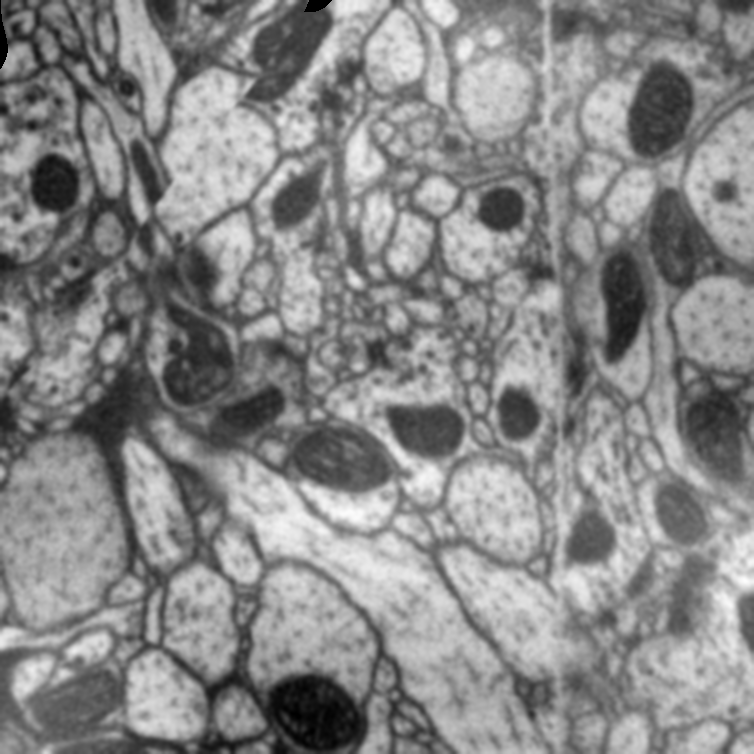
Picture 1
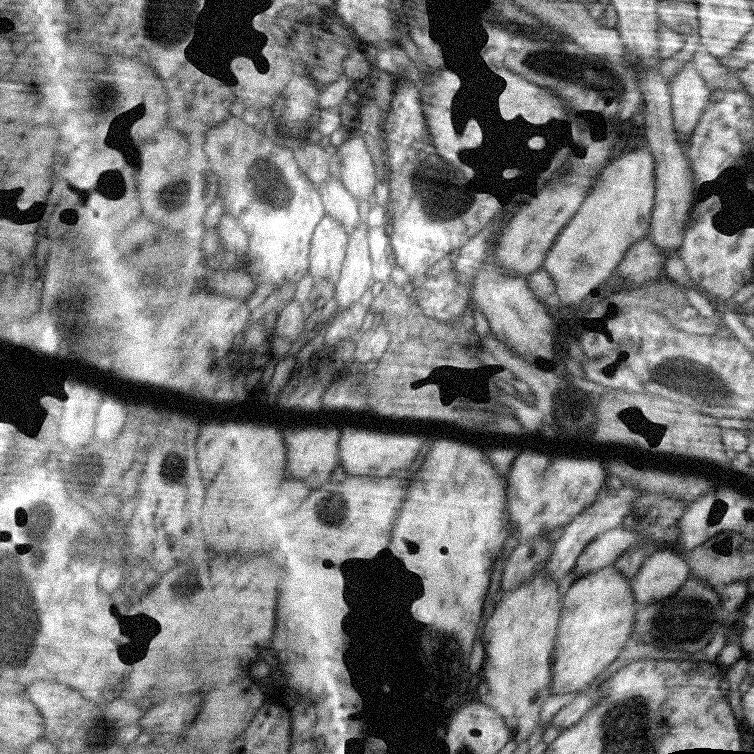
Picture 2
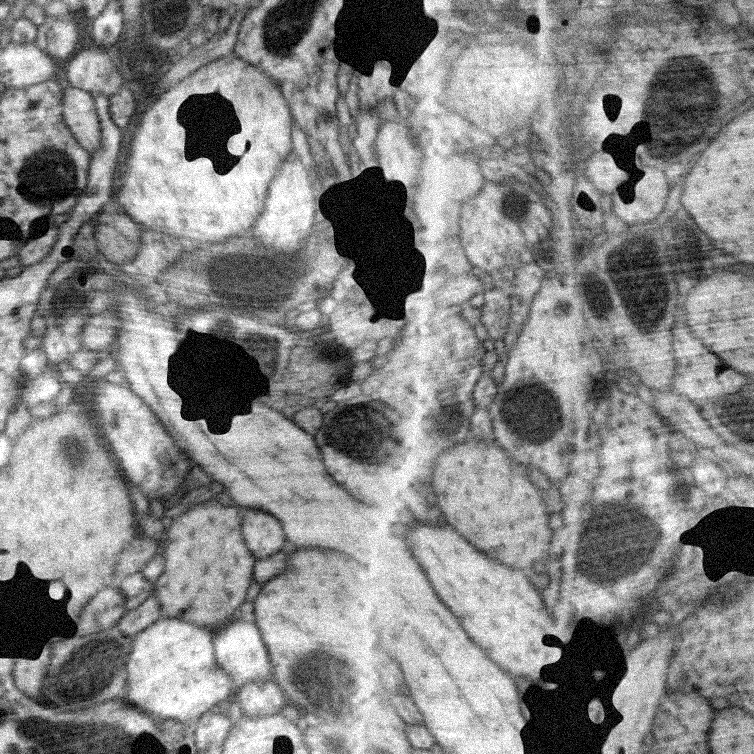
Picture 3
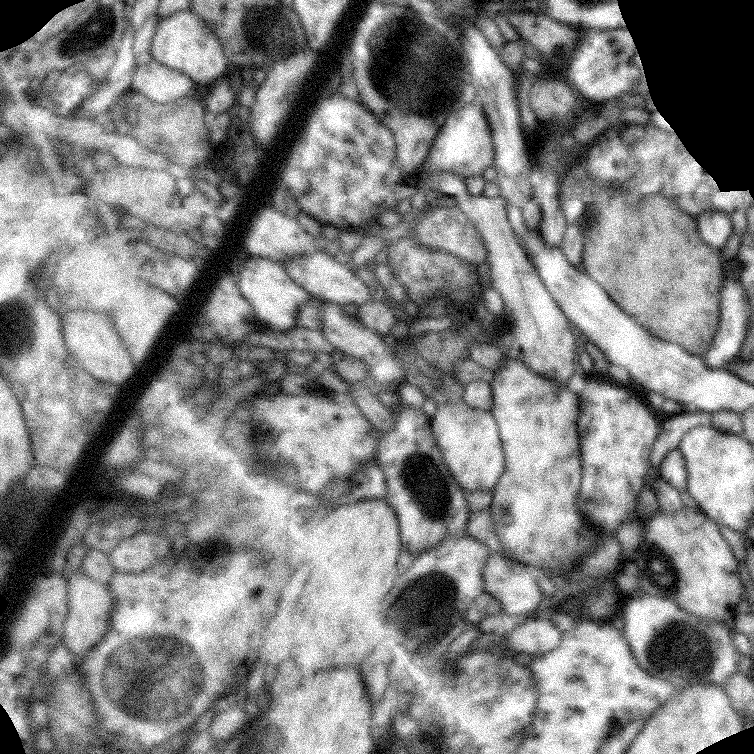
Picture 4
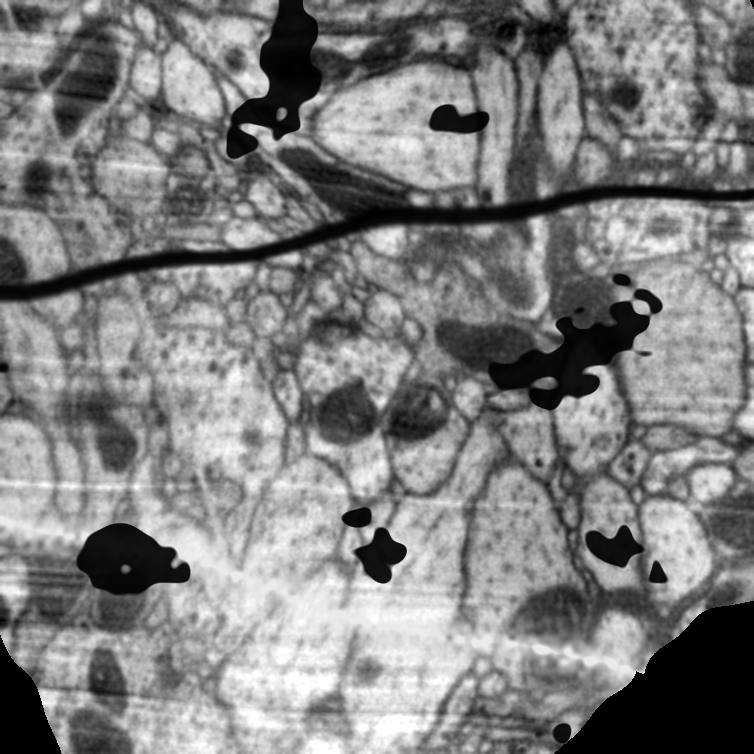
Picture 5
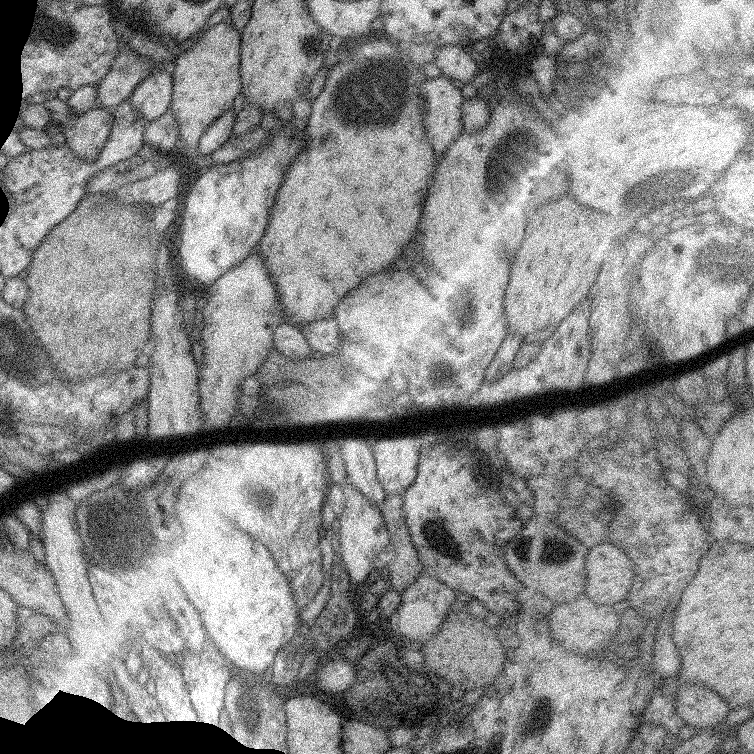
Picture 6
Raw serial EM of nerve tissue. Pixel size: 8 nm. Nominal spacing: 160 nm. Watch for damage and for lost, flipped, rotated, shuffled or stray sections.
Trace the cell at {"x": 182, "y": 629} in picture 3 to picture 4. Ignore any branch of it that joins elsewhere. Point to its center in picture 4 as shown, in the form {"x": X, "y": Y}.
{"x": 725, "y": 465}

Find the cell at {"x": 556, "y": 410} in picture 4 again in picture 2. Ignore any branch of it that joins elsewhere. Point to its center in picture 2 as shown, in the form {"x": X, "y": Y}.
{"x": 431, "y": 611}

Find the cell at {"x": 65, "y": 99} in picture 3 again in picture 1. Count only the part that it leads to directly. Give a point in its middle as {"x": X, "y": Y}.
{"x": 105, "y": 157}

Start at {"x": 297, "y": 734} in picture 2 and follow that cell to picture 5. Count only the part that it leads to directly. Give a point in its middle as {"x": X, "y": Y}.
{"x": 459, "y": 707}

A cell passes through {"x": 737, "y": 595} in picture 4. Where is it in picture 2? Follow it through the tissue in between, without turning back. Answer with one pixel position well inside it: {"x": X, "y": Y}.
{"x": 520, "y": 634}

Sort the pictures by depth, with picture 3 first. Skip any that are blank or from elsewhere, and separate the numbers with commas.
3, 1, 5, 2, 6, 4

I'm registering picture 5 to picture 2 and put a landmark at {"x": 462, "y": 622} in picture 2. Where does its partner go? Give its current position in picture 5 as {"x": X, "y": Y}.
{"x": 558, "y": 558}

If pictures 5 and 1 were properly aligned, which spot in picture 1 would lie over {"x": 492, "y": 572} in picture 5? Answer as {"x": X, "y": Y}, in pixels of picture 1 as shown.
{"x": 334, "y": 624}

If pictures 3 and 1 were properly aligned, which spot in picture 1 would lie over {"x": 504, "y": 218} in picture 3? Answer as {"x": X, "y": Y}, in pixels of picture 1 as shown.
{"x": 492, "y": 222}

